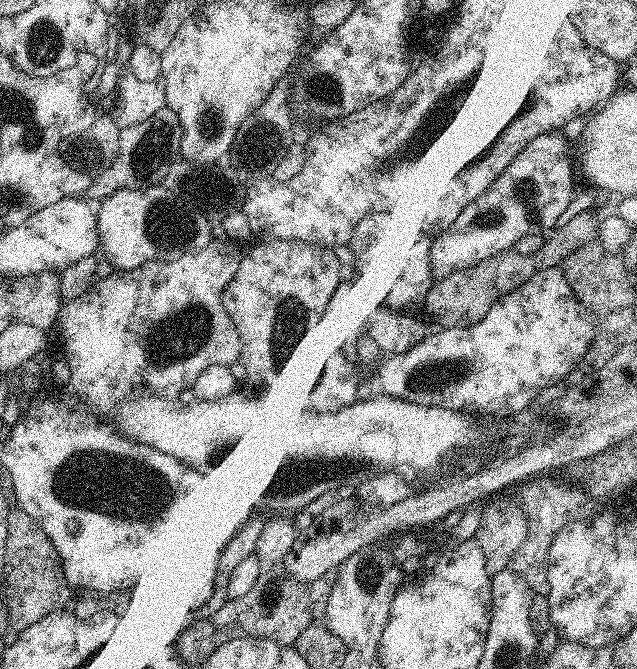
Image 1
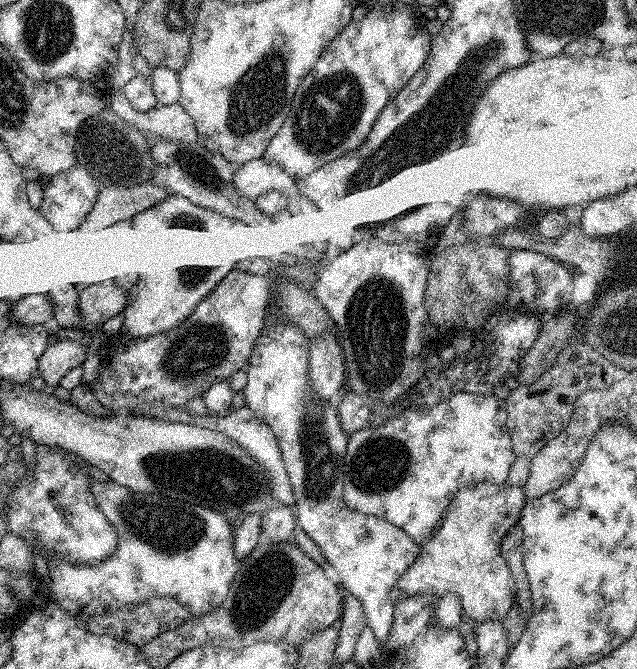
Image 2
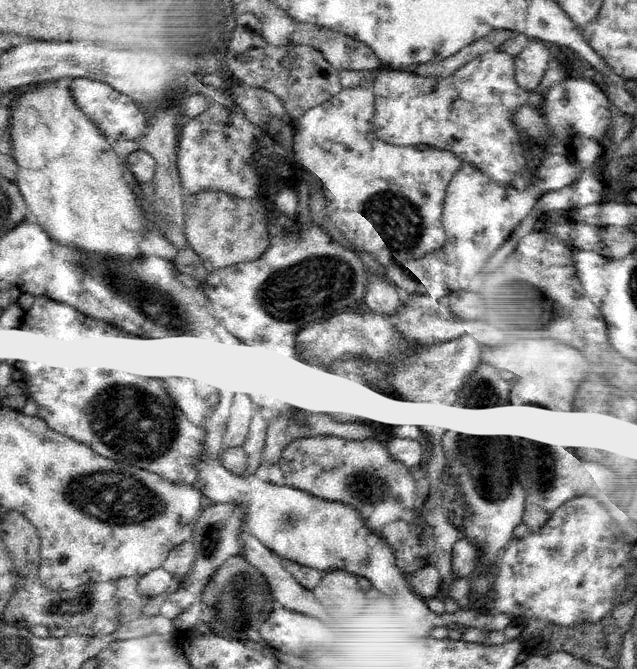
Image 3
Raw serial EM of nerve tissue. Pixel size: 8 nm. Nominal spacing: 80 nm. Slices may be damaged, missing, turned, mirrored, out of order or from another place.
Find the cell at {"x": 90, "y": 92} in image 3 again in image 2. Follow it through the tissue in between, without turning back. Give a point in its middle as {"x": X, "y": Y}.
{"x": 607, "y": 218}

